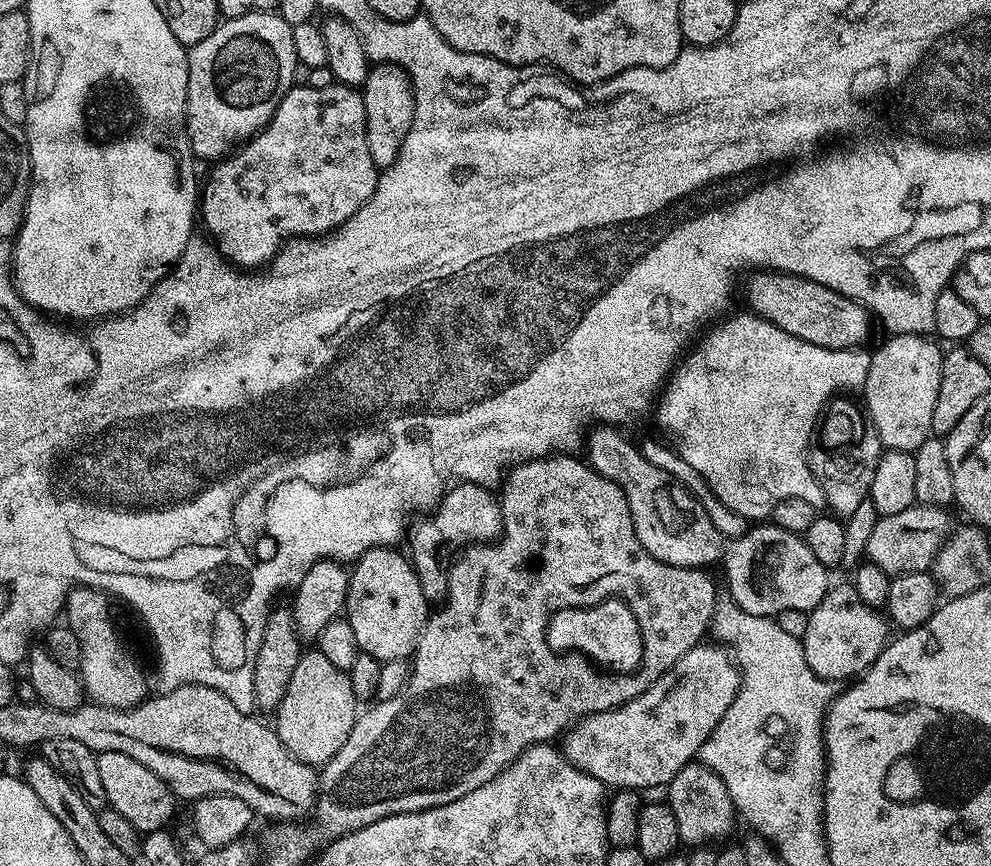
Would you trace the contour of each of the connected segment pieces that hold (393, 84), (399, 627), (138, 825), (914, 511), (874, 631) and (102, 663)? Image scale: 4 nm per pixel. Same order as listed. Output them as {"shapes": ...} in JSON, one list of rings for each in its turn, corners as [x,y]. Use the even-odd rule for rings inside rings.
{"shapes":[[[[380,62],[369,67],[368,77],[362,85],[364,113],[366,114],[366,142],[370,146],[370,158],[377,169],[389,168],[400,153],[402,142],[412,125],[416,109],[416,94],[412,79],[398,64]]],[[[395,547],[372,548],[360,555],[360,559],[351,565],[348,577],[348,597],[344,603],[346,618],[354,629],[354,638],[358,638],[361,652],[370,654],[375,660],[408,660],[416,651],[416,644],[424,632],[430,615],[430,602],[422,594],[422,586],[416,577],[412,561]]],[[[102,752],[97,755],[98,775],[103,788],[106,789],[108,808],[122,814],[130,826],[134,826],[142,834],[153,832],[171,825],[172,815],[176,812],[177,797],[173,796],[166,782],[154,774],[154,770],[146,770],[142,762],[130,758],[130,754]]],[[[915,503],[898,514],[880,517],[866,544],[867,563],[879,572],[885,572],[889,578],[929,571],[950,530],[948,514],[945,509]]],[[[833,583],[816,608],[808,612],[806,634],[802,638],[806,666],[824,680],[851,681],[867,672],[876,661],[889,639],[888,628],[889,621],[879,611],[864,604],[851,583]]],[[[77,586],[68,593],[66,601],[66,626],[78,638],[80,662],[78,675],[84,681],[85,693],[95,703],[111,708],[133,708],[141,704],[149,695],[148,684],[140,673],[140,668],[128,657],[116,628],[112,625],[112,616],[108,613],[109,593],[98,588]]]]}

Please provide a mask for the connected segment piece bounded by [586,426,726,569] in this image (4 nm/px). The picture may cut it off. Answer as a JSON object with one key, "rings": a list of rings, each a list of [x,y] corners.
{"rings":[[[600,426],[586,440],[588,463],[596,472],[614,481],[626,494],[635,536],[651,557],[664,565],[679,568],[709,567],[723,557],[726,539],[720,532],[710,532],[711,524],[702,504],[672,475],[646,460],[636,444],[626,440],[612,426]]]}

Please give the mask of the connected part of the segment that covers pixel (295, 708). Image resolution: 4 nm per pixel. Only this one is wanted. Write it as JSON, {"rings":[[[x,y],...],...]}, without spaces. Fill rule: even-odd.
{"rings":[[[305,651],[298,666],[294,666],[290,686],[286,686],[286,694],[282,694],[282,702],[274,713],[274,727],[282,746],[286,746],[294,758],[304,764],[323,766],[342,750],[342,742],[350,738],[358,715],[358,701],[348,673],[332,665],[326,654],[311,651]]]}

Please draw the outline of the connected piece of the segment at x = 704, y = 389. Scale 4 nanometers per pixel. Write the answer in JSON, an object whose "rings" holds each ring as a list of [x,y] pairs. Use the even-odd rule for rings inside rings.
{"rings":[[[747,314],[748,316],[736,316],[733,320],[725,322],[721,328],[716,328],[709,334],[708,338],[699,346],[698,352],[685,364],[680,376],[673,378],[664,394],[660,404],[660,424],[680,443],[678,445],[679,456],[690,463],[698,473],[702,474],[710,488],[722,500],[722,502],[732,511],[736,511],[749,522],[760,522],[771,517],[776,504],[784,499],[792,499],[795,496],[807,497],[809,495],[807,484],[813,483],[812,472],[807,466],[800,468],[784,468],[787,464],[792,464],[796,456],[803,457],[808,450],[808,441],[814,435],[814,429],[825,411],[826,405],[843,388],[863,389],[866,382],[866,374],[870,370],[870,358],[872,352],[859,348],[823,348],[814,346],[810,342],[802,342],[802,338],[794,338],[794,334],[786,334],[778,326],[774,326],[769,320],[764,319],[759,314]]]}

